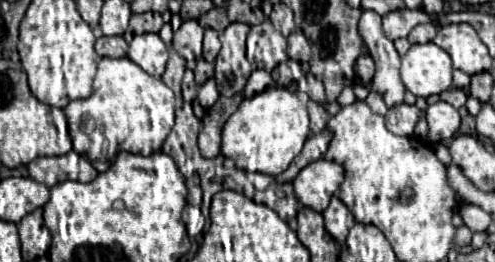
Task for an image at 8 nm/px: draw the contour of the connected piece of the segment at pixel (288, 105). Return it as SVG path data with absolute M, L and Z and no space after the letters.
M267 87L263 93L243 99L241 107L227 119L221 153L243 171L259 171L275 177L301 153L307 137L309 113L299 95L285 87Z

